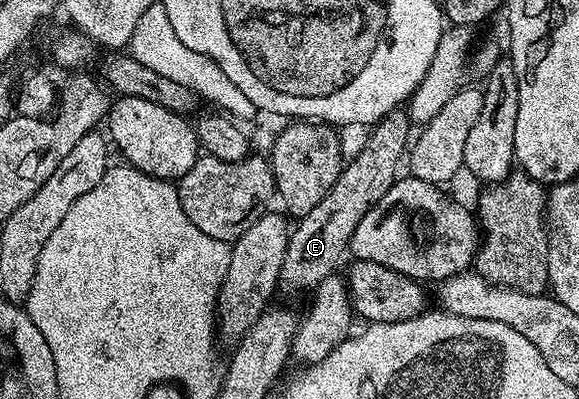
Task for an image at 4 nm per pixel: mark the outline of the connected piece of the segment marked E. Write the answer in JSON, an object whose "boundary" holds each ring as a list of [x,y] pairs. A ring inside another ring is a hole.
{"boundary":[[[402,109],[395,110],[370,127],[368,134],[371,135],[364,140],[355,159],[352,162],[350,159],[337,176],[337,184],[333,184],[333,188],[325,192],[325,200],[321,200],[321,204],[317,204],[317,208],[313,208],[309,216],[294,223],[279,273],[279,285],[284,291],[314,291],[319,282],[325,280],[325,276],[336,273],[338,266],[335,265],[342,260],[343,253],[348,253],[353,232],[357,224],[361,224],[361,216],[372,210],[381,196],[385,196],[385,192],[389,192],[389,188],[396,182],[400,173],[399,161],[402,158],[404,161],[409,150],[409,139],[413,134],[410,117]]]}

